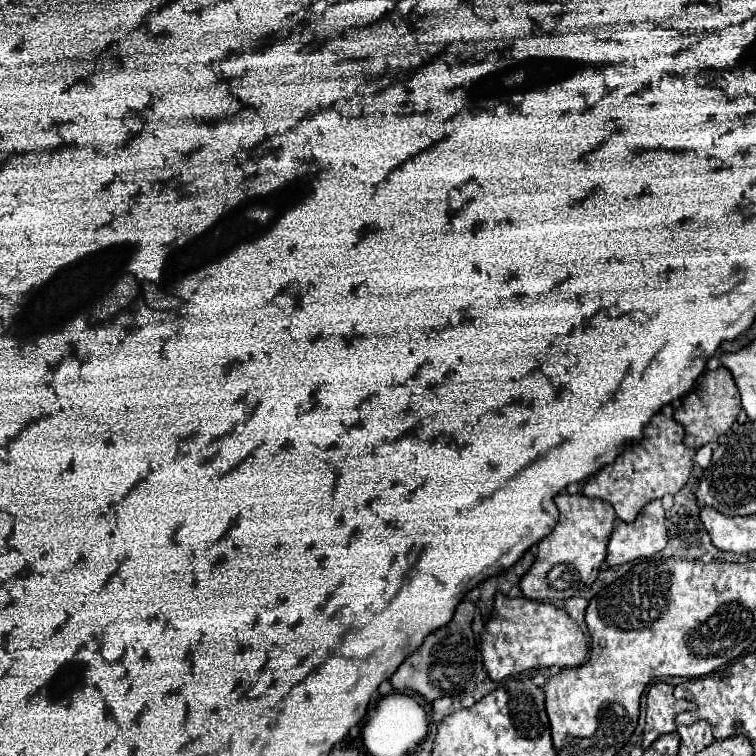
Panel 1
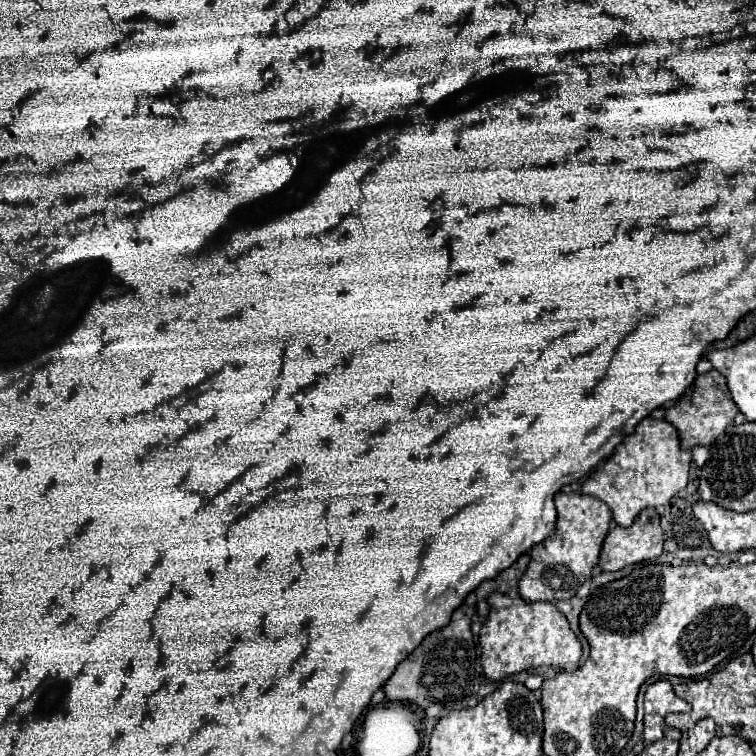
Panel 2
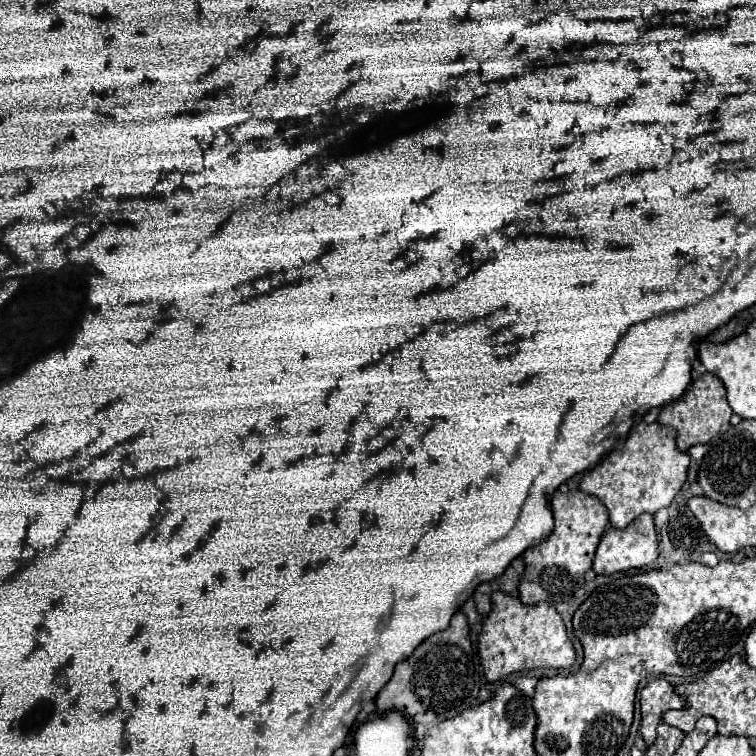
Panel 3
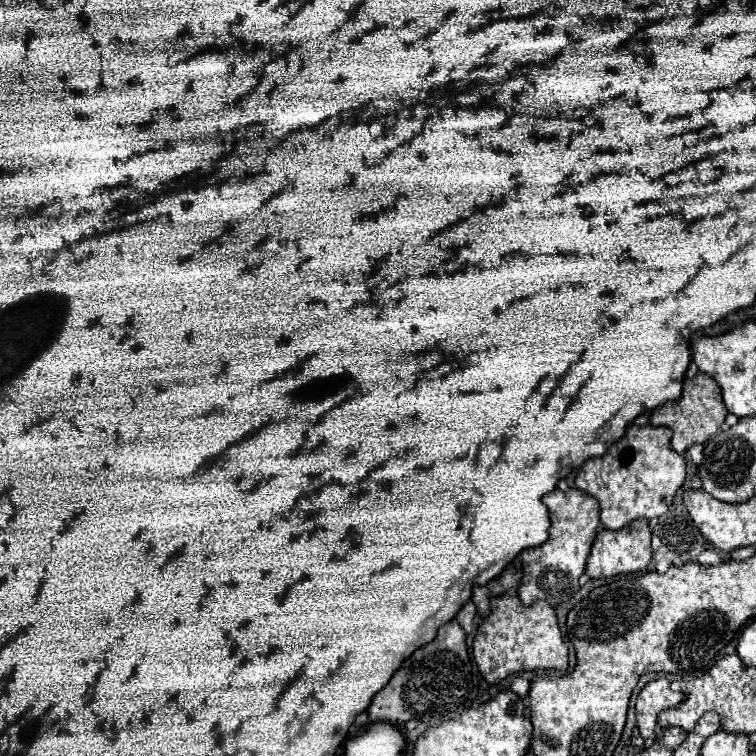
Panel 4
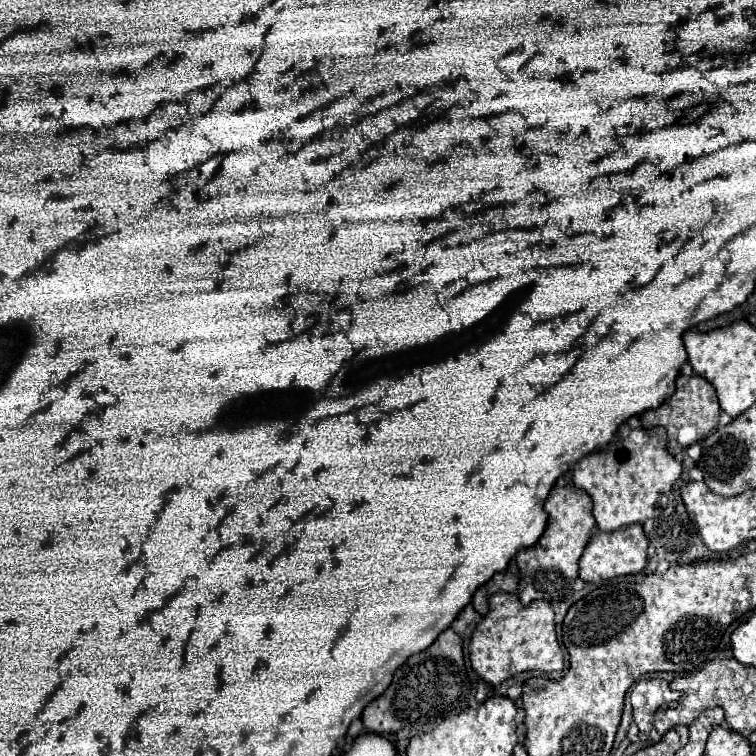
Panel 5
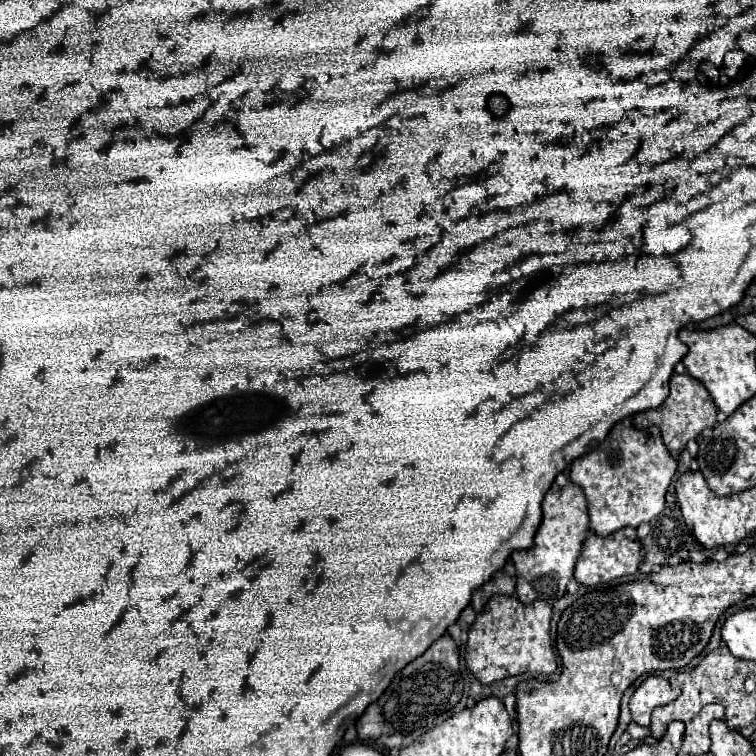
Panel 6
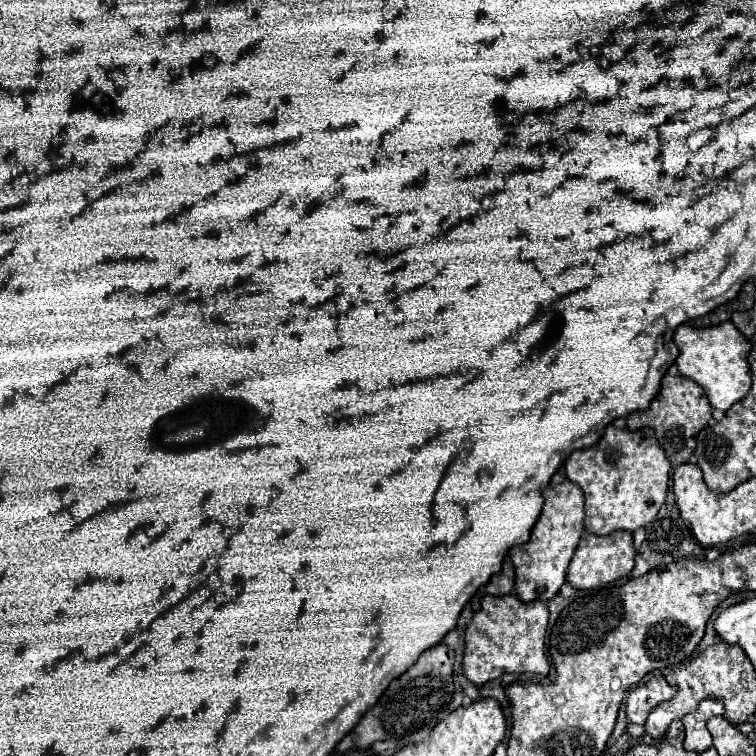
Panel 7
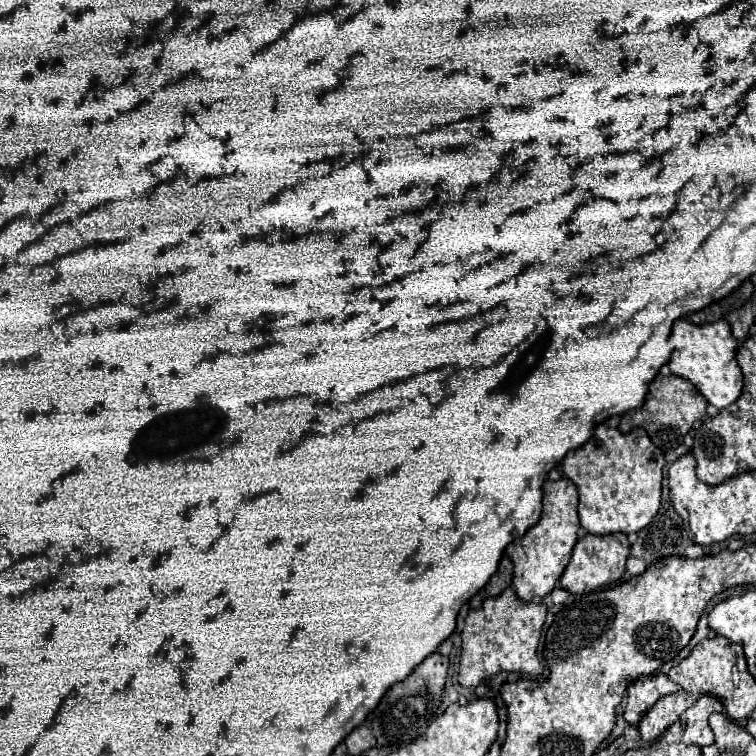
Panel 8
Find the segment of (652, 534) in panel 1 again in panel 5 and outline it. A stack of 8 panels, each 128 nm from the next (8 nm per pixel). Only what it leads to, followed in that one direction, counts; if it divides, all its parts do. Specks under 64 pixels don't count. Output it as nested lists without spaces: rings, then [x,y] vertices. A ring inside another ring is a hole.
[[[642,524],[624,526],[612,534],[598,532],[590,538],[588,546],[580,556],[580,578],[584,582],[602,582],[614,576],[638,574],[646,564],[646,548],[648,548],[648,538],[642,530]]]

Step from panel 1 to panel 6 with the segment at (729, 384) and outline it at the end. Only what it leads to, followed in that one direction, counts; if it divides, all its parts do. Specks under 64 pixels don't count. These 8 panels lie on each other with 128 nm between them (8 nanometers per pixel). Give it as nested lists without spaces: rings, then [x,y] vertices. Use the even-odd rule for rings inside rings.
[[[672,374],[668,398],[653,412],[646,411],[635,415],[632,422],[636,428],[640,429],[658,426],[666,448],[672,452],[672,456],[678,456],[686,448],[688,440],[696,438],[704,428],[716,422],[716,414],[718,414],[718,408],[714,406],[708,390],[696,378],[692,378],[690,374]]]

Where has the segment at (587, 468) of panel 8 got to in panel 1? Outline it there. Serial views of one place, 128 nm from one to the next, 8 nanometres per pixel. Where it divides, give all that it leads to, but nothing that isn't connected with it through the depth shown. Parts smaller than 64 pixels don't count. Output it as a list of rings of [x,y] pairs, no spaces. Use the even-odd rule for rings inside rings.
[[[656,414],[650,424],[642,430],[642,440],[632,442],[624,452],[608,466],[590,476],[584,486],[584,494],[592,498],[602,498],[612,504],[616,516],[622,522],[634,522],[638,512],[652,500],[660,500],[666,494],[674,496],[688,482],[690,470],[694,466],[692,456],[696,450],[684,446],[684,428],[674,420],[662,414]]]

